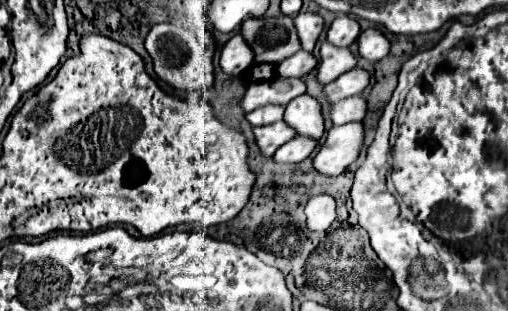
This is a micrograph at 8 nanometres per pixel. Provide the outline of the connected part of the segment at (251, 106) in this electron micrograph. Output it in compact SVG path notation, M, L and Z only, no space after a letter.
M271 78L265 82L253 82L247 88L247 94L241 102L245 112L251 112L265 104L281 104L287 106L293 98L305 94L305 80L303 78L291 78L291 80L279 80Z

